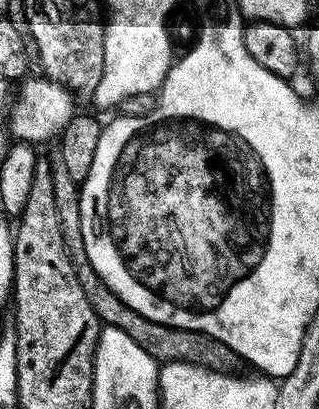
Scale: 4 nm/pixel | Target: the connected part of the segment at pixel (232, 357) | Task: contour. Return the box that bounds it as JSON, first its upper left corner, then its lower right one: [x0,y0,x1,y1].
[53,169,241,376]

